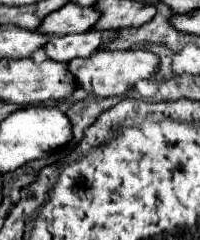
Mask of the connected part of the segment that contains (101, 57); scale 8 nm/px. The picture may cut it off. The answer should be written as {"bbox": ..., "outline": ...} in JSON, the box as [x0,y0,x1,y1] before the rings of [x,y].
{"bbox":[69,51,159,97],"outline":[[[95,51],[85,59],[69,61],[69,73],[75,83],[91,97],[113,97],[129,91],[139,79],[147,79],[157,71],[159,59],[149,51]]]}

